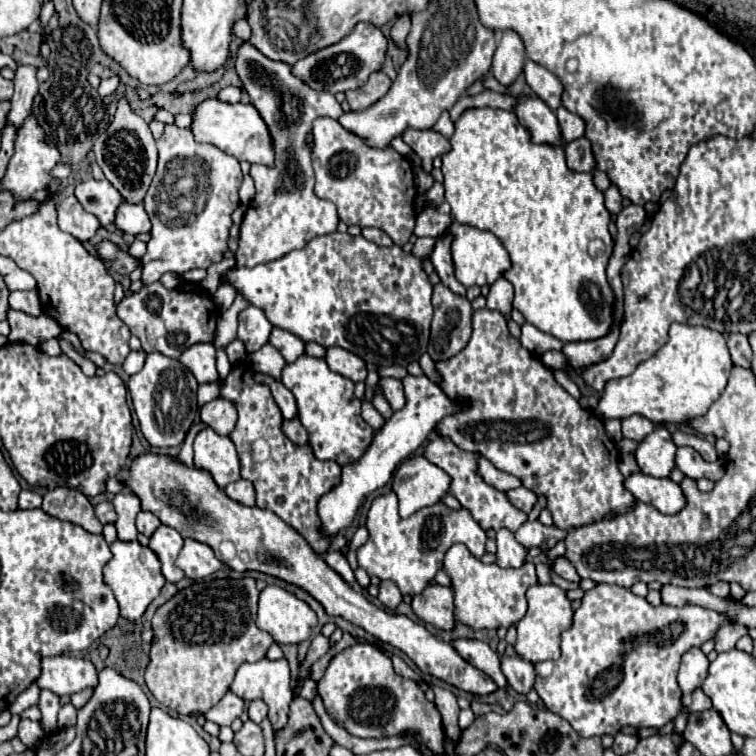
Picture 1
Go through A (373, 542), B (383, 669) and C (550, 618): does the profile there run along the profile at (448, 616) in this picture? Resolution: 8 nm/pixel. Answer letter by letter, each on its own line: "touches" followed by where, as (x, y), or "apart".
A: touches (423, 590)
B: apart
C: apart

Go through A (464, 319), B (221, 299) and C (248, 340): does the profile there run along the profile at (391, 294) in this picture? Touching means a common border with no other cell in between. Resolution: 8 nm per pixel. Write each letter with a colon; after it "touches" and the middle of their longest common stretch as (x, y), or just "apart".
A: touches (431, 316)
B: touches (231, 286)
C: touches (264, 313)

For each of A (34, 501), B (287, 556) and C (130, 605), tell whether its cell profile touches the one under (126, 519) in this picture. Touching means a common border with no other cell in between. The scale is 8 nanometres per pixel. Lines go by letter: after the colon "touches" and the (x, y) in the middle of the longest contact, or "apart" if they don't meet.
A: apart
B: touches (136, 496)
C: touches (127, 540)

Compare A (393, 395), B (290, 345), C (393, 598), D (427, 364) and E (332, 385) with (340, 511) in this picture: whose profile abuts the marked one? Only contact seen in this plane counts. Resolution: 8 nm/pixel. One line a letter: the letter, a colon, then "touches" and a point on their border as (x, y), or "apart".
A: touches (405, 396)
B: apart
C: apart
D: touches (431, 380)
E: touches (363, 452)

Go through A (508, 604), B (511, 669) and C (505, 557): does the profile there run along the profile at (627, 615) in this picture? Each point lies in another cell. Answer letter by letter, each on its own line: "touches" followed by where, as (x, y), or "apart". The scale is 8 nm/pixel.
A: apart
B: touches (535, 676)
C: apart

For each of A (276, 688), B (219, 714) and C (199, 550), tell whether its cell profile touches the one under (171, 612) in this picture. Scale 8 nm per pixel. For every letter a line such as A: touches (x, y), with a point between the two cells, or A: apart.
A: touches (240, 665)
B: touches (217, 702)
C: touches (202, 579)

